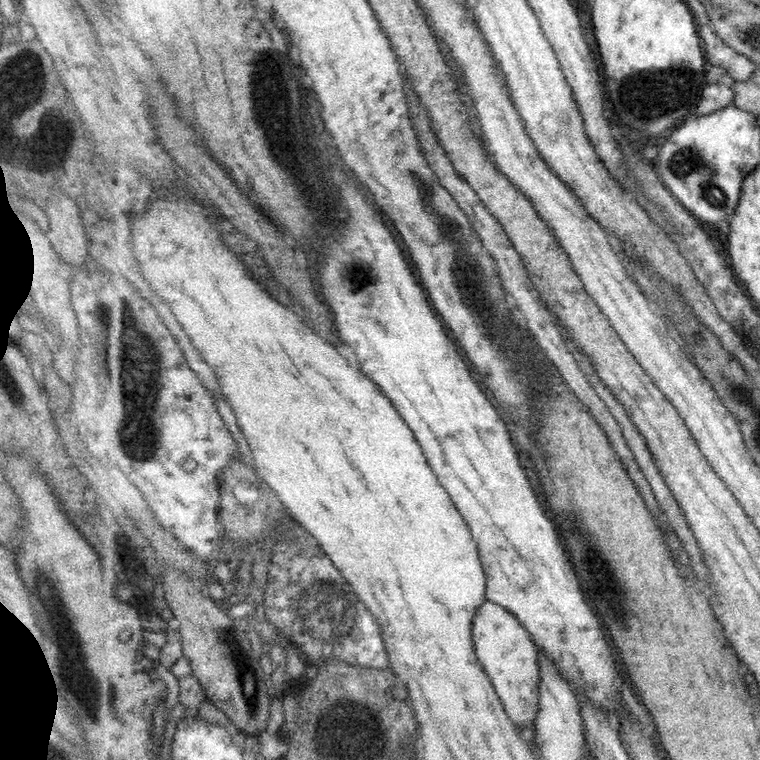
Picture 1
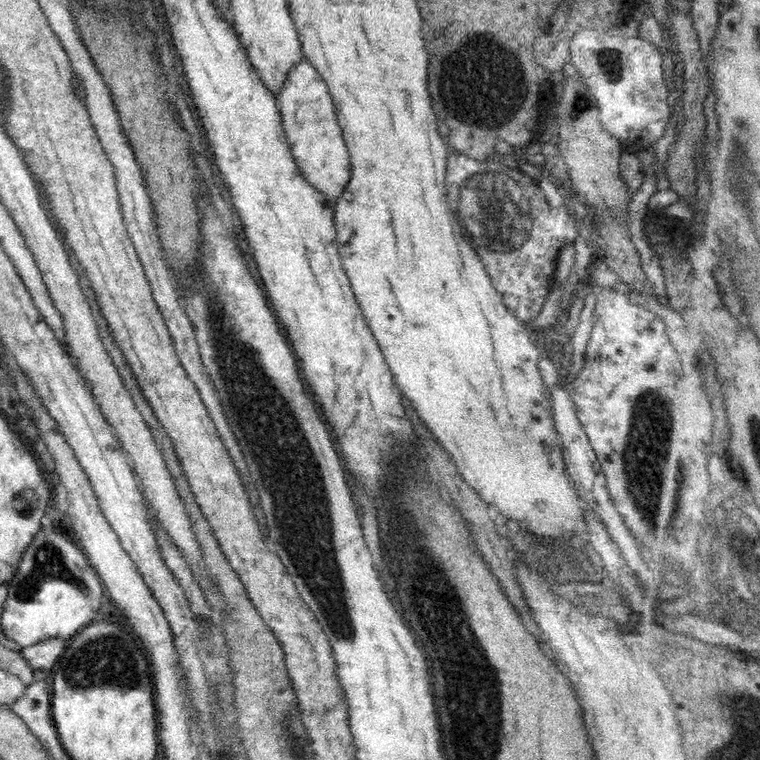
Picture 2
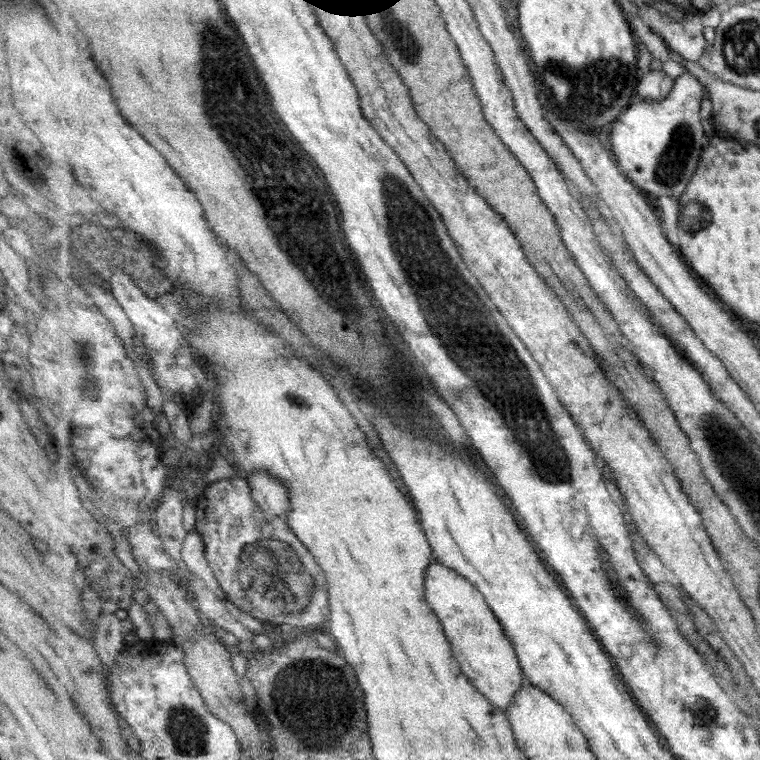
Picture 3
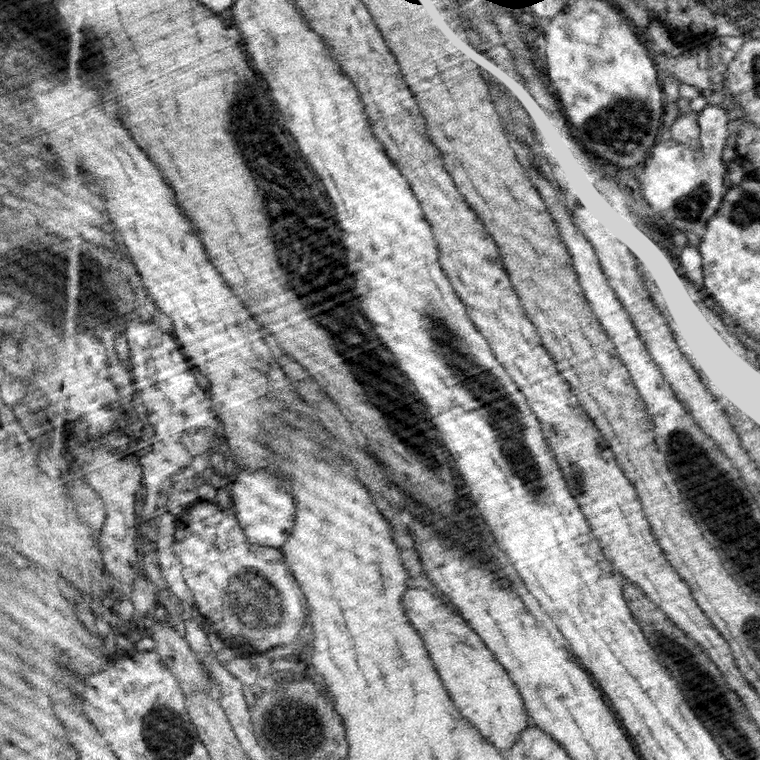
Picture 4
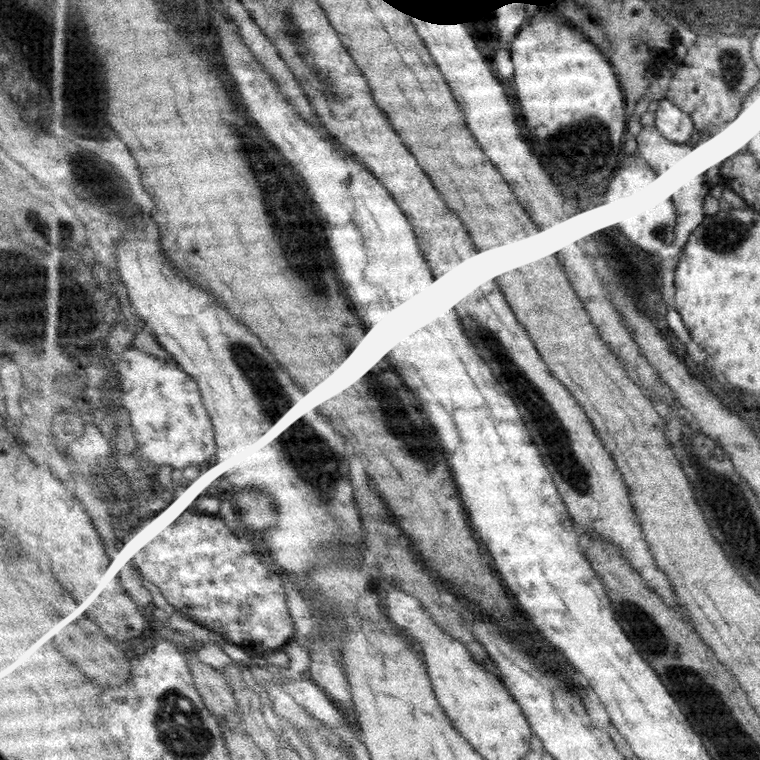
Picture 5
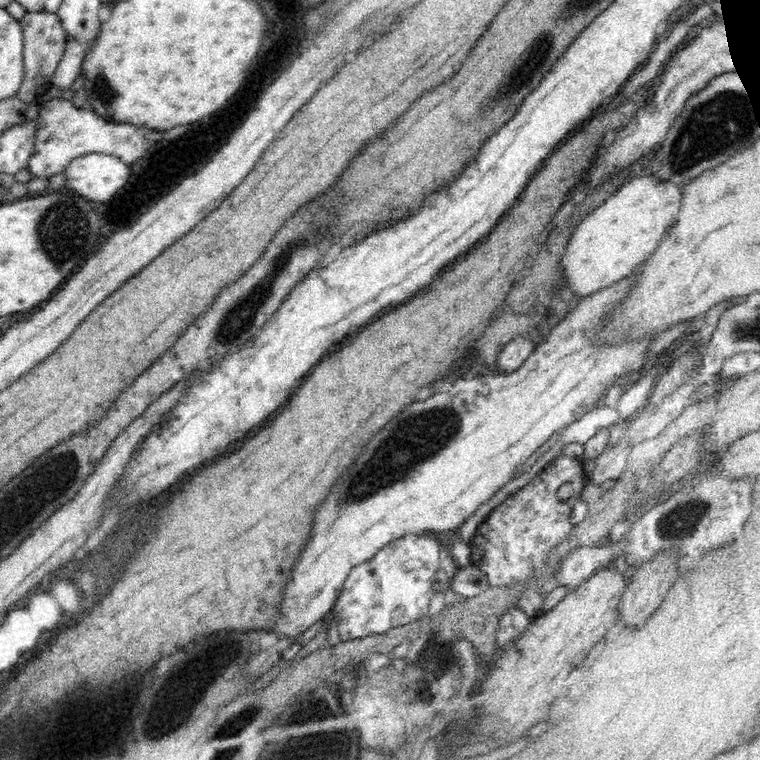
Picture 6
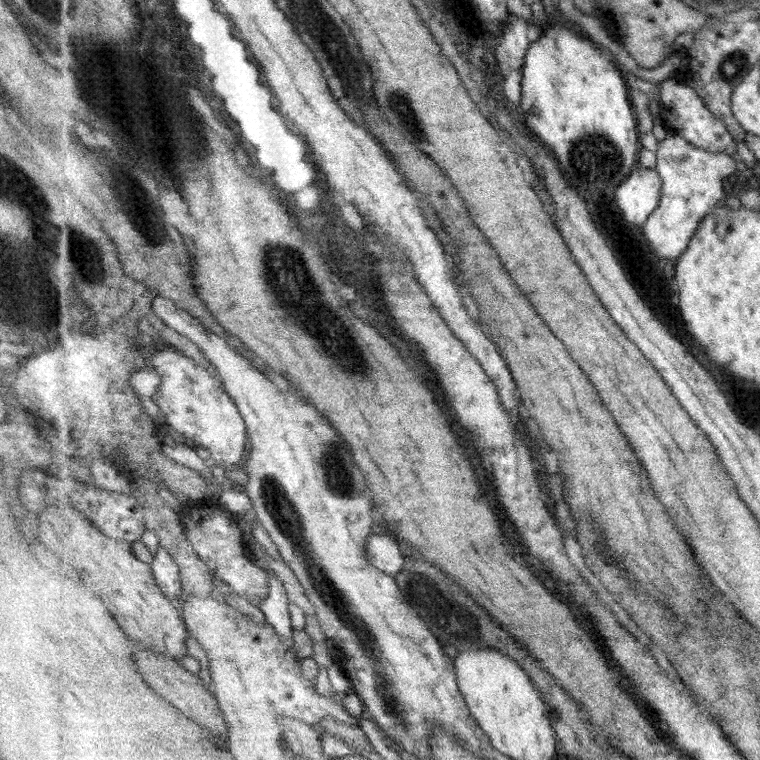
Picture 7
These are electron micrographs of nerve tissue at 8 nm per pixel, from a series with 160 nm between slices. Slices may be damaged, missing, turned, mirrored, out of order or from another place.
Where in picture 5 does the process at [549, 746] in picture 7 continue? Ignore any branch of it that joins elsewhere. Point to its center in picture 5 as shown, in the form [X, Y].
[484, 710]

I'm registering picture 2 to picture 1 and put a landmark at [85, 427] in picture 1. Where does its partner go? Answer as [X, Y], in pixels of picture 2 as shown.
[706, 425]

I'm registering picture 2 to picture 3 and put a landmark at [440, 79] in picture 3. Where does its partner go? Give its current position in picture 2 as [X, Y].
[255, 678]

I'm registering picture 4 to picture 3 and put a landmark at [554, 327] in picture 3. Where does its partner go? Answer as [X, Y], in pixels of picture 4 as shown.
[551, 363]

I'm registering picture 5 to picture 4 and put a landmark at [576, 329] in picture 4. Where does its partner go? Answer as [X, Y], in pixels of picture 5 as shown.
[572, 332]

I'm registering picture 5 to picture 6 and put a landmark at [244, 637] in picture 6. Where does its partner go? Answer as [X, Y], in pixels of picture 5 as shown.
[152, 264]

